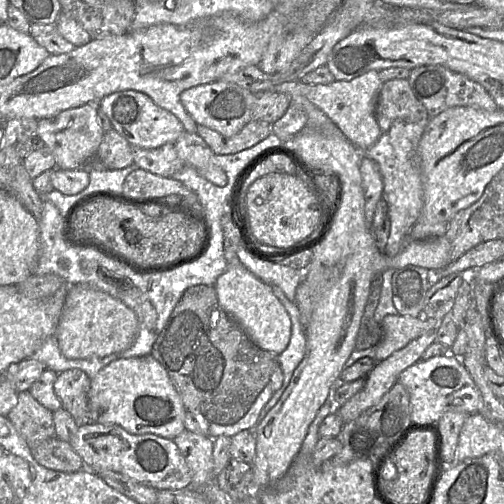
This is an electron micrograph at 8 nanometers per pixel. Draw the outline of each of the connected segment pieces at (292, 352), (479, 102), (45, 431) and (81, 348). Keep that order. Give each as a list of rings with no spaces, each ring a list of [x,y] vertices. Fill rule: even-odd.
[[[271,285],[273,294],[279,299],[287,312],[291,321],[291,334],[287,347],[283,352],[276,355],[279,367],[283,374],[283,383],[277,392],[275,392],[270,401],[264,408],[264,412],[269,411],[279,400],[283,391],[289,385],[294,370],[301,362],[305,354],[306,337],[302,326],[299,310],[295,302],[288,300],[283,292],[275,285]]]
[[[442,65],[413,68],[410,70],[408,81],[414,95],[426,108],[430,118],[451,107],[458,106],[476,107],[487,111],[499,109],[494,99],[482,85]]]
[[[28,390],[17,393],[17,403],[7,418],[27,444],[56,437],[53,412],[35,400]]]
[[[85,284],[70,285],[55,331],[61,353],[69,359],[104,358],[133,344],[139,329],[134,310],[121,300]]]

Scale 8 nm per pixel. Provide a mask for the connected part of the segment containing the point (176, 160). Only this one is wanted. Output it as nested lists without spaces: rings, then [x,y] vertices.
[[[175,143],[154,149],[133,147],[133,154],[137,167],[163,177],[171,177],[186,165],[178,156]]]

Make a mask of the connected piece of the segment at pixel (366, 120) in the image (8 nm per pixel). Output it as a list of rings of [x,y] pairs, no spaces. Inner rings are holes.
[[[371,70],[349,81],[333,81],[325,85],[300,83],[300,93],[323,111],[361,152],[373,146],[382,132],[375,118],[375,107],[382,86],[378,71]]]

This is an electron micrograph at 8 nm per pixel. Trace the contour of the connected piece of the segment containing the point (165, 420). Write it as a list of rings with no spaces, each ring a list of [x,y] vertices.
[[[151,355],[120,358],[90,379],[88,405],[97,422],[116,424],[131,434],[152,433],[173,440],[185,429],[186,408],[167,371]]]

